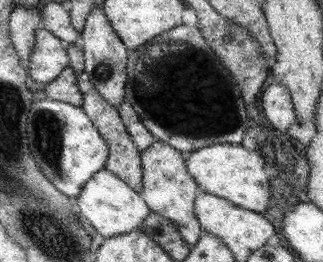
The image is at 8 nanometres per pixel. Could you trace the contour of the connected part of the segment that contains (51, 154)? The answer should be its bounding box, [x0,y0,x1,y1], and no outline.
[27,98,107,197]

